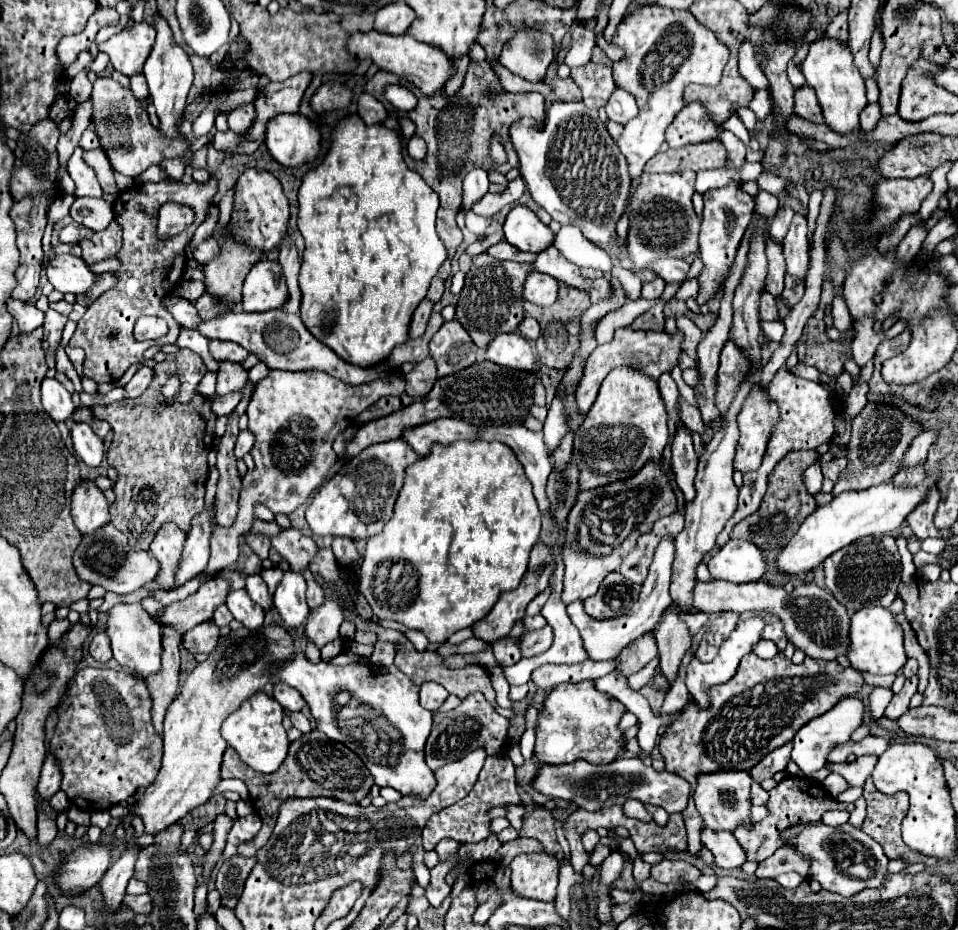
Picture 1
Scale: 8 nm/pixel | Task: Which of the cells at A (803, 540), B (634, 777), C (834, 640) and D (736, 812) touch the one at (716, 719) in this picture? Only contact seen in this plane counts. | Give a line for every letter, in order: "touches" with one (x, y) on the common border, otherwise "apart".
A: apart
B: touches (679, 775)
C: touches (820, 658)
D: touches (720, 771)

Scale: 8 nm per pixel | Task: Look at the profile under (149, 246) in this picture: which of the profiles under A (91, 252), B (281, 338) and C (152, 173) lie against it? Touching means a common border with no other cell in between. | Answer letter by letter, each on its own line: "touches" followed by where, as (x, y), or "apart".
A: touches (122, 235)
B: touches (171, 312)
C: touches (151, 181)

